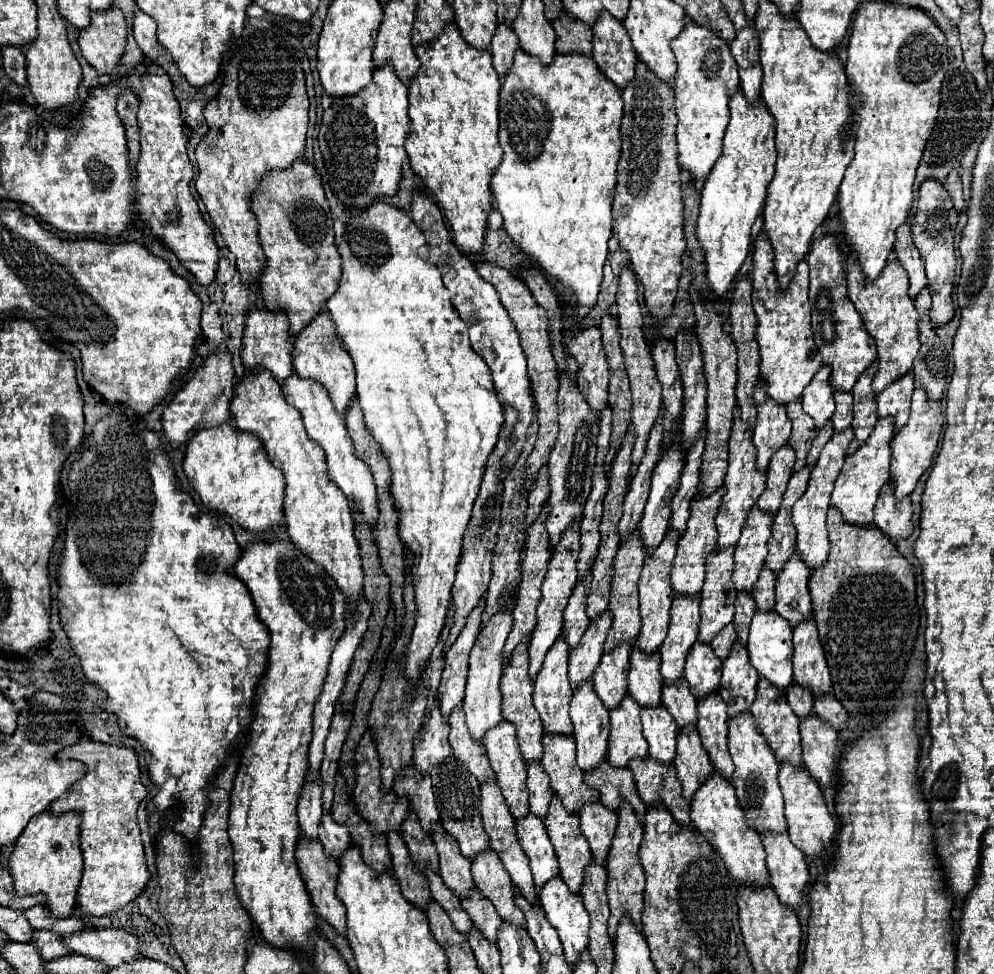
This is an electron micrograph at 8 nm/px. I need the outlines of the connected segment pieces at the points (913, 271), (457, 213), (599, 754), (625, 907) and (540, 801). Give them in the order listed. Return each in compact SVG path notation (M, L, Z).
M905 223L897 229L895 255L897 255L897 261L905 267L907 275L909 275L909 297L915 299L917 293L927 285L927 277L925 277L925 269L923 269L923 261L919 257L919 251L911 241L909 223Z
M449 23L437 41L419 45L415 49L415 55L419 57L421 67L409 85L409 119L413 123L405 141L409 165L415 175L419 175L421 181L427 185L445 219L451 223L455 245L467 255L477 255L483 249L489 213L493 211L491 179L503 157L497 139L501 83L493 69L491 53L471 47L461 37L455 23Z
M585 683L581 691L573 693L569 715L575 725L573 737L577 743L577 765L583 773L589 773L605 763L607 757L609 711L595 695L591 683Z
M629 803L621 805L619 811L619 823L617 823L617 831L615 831L615 839L609 851L609 863L607 863L607 873L609 873L609 881L607 881L607 897L609 897L609 907L611 907L611 917L609 917L609 937L615 941L617 935L617 927L621 923L623 917L629 917L633 921L633 925L637 927L637 931L643 929L641 923L641 913L643 913L643 889L645 889L645 875L643 875L643 867L639 861L639 845L643 841L643 825L639 823L639 819L635 817L633 809L627 807Z
M539 763L527 765L527 789L529 789L531 813L537 815L539 819L545 819L553 791L549 787L549 777L545 775L545 771L541 769Z

